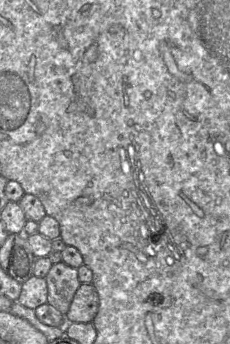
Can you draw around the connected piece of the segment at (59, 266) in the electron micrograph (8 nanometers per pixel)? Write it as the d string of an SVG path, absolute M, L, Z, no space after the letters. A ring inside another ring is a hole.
M62 261L51 266L45 279L48 288L47 303L65 316L81 285L77 269Z

